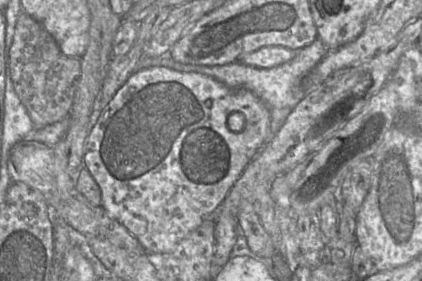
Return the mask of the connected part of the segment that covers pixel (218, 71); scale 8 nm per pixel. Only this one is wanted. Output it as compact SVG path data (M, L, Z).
M316 38L310 45L297 51L288 62L273 68L257 68L243 63L230 63L218 66L199 66L174 61L169 54L160 57L142 57L135 71L152 66L164 66L180 72L198 72L208 75L230 88L243 88L257 95L269 108L271 115L270 136L274 136L294 107L307 95L303 88L305 76L321 61L328 49Z

